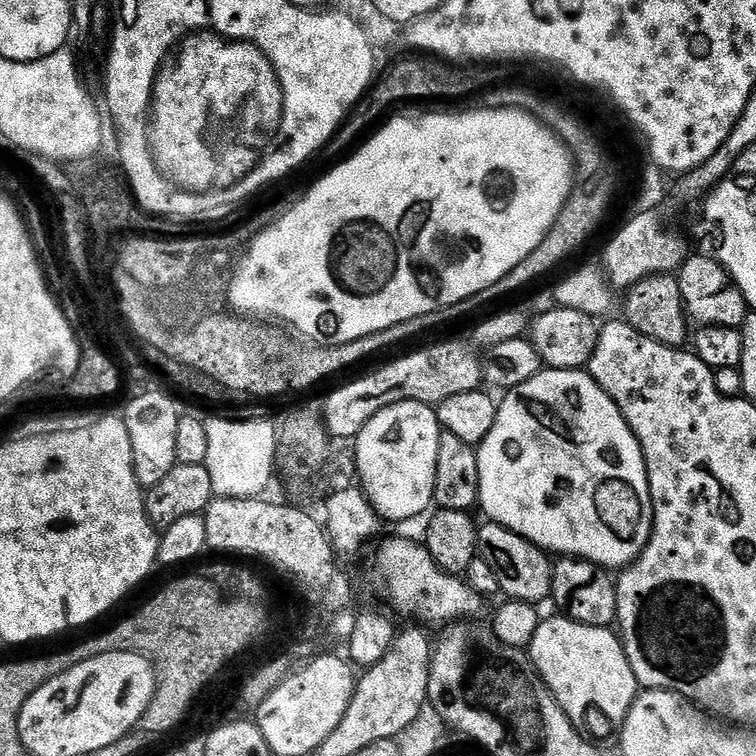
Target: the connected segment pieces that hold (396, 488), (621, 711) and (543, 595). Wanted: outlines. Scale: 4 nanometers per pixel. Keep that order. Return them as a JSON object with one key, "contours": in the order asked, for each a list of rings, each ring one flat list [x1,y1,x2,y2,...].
{"contours":[[[408,400,386,406,354,437,359,487,385,521,412,520,425,515,420,509,422,484,428,484,428,430,420,422,420,416,428,412,422,412,423,405]],[[556,614,553,620,541,619,538,630,530,645,532,666,552,692,552,697,560,704,560,709,570,718,577,731,601,742,614,730,623,727,632,704,638,695,636,675,628,661,621,637,612,628,599,628,579,624,563,614]],[[484,522,477,527,476,530,476,546,478,549,479,559,485,560,486,563,490,566,490,570,494,570,494,575,498,578,498,586,500,587,500,592,503,593,505,597,509,600,525,600,526,602,530,602,531,604,535,604,537,606,543,605,543,600,546,601,552,595,552,570,554,567,554,560,549,553,545,552,544,549,539,548,534,542,530,542,526,538,522,538,518,534,514,534,514,530,506,530,506,526,502,526,501,524,494,524,491,522]]]}

